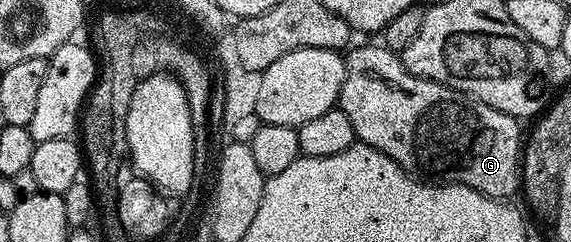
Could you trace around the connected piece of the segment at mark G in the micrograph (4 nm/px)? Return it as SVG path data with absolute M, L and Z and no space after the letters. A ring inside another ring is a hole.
M384 44L355 46L345 58L345 83L341 89L339 108L351 116L351 128L355 128L358 142L383 152L402 170L412 172L421 180L466 186L489 198L502 200L512 199L512 194L521 190L523 137L522 123L518 119L477 101L476 97L452 90L441 82L428 82L425 78L415 77L407 72L400 57Z

